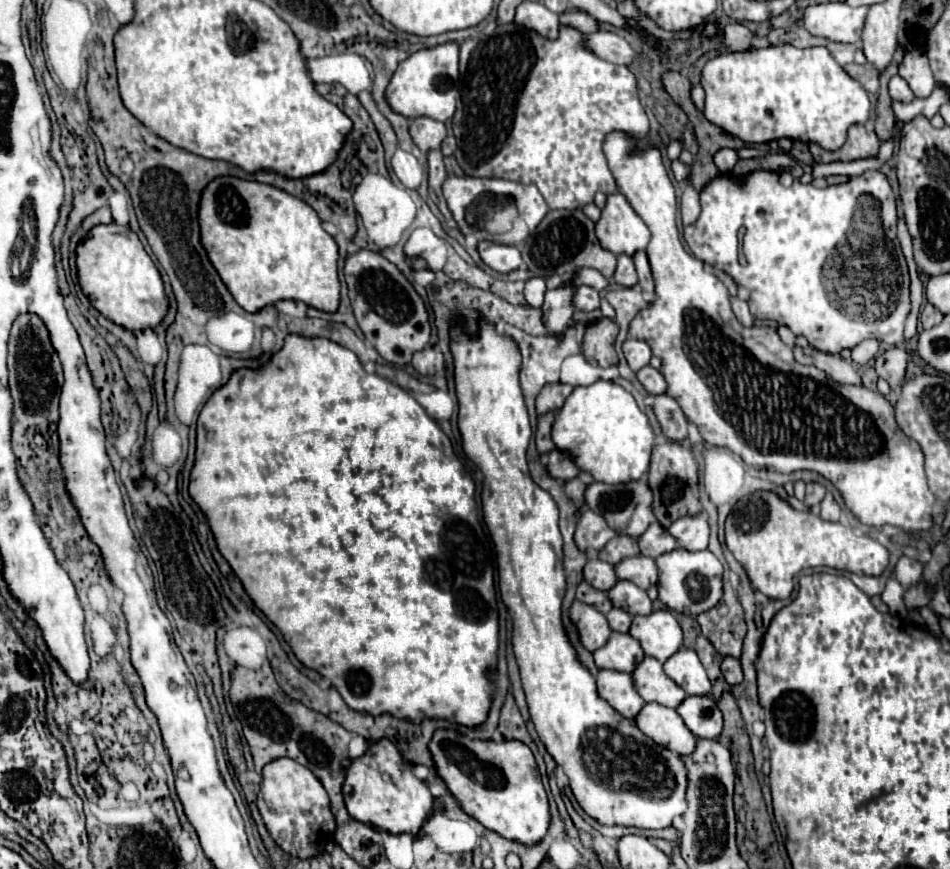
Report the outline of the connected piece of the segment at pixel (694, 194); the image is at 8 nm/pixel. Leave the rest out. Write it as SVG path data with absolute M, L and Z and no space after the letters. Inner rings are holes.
M687 184L681 196L681 218L683 226L689 226L699 218L699 192L691 184Z

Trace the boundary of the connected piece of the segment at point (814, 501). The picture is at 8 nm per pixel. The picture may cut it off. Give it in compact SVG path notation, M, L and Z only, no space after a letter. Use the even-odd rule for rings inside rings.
M807 484L807 494L805 494L805 500L803 504L805 506L817 506L825 496L825 488L821 484Z

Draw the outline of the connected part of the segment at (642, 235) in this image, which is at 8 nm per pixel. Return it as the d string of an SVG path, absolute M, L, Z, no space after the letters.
M621 192L607 196L607 206L595 224L595 234L601 246L613 254L633 256L649 244L649 228Z

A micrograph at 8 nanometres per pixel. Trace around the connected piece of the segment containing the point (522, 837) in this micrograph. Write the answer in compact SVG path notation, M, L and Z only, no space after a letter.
M439 728L433 732L429 752L437 774L465 814L477 818L485 828L503 838L527 846L537 844L545 836L549 826L549 804L535 758L527 744L519 740L477 740L451 728Z

